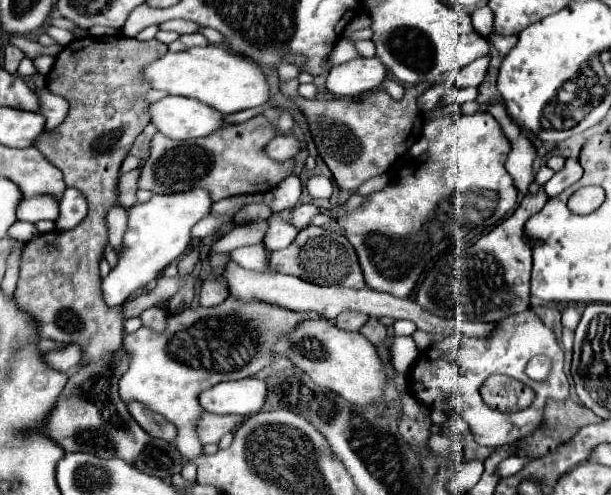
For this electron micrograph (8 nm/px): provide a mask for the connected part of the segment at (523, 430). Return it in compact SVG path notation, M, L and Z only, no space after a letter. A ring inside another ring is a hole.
M531 308L527 312L511 314L501 322L497 322L495 330L487 338L469 338L463 334L455 334L435 344L431 350L423 352L415 368L411 370L411 390L413 396L429 408L439 408L447 414L457 412L471 426L475 440L481 446L493 446L493 448L531 436L543 422L543 408L547 400L569 398L569 382L563 372L563 350L557 344L555 332L547 328ZM541 352L549 354L553 366L549 378L537 382L525 374L525 366L533 356ZM493 374L517 376L521 382L529 382L529 388L535 392L531 406L519 412L491 410L483 402L479 388Z

